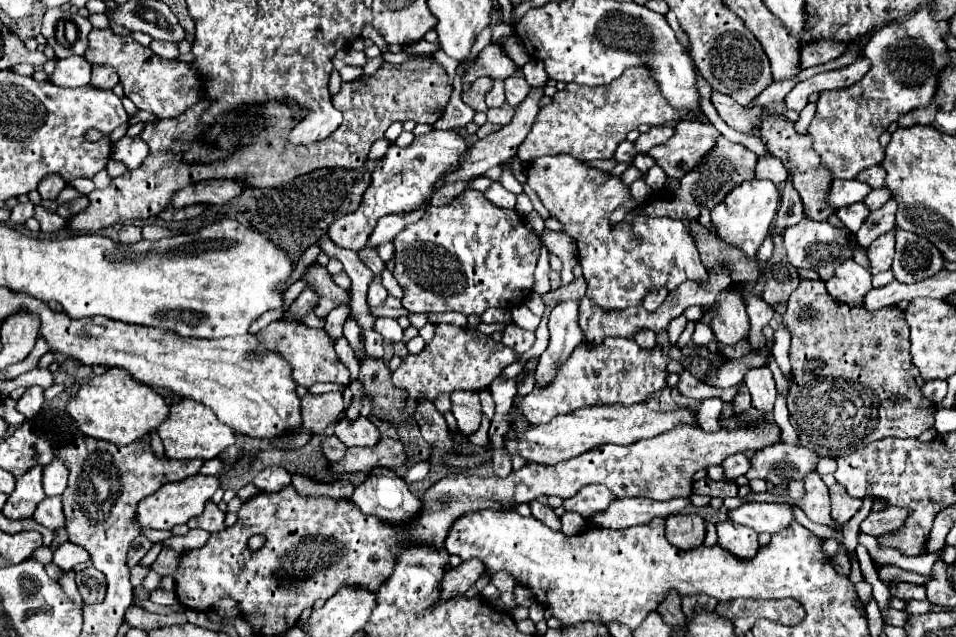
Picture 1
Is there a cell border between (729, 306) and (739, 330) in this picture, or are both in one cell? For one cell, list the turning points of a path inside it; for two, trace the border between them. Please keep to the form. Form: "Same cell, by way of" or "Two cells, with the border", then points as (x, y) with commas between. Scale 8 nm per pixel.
Same cell, by way of (735, 318)

